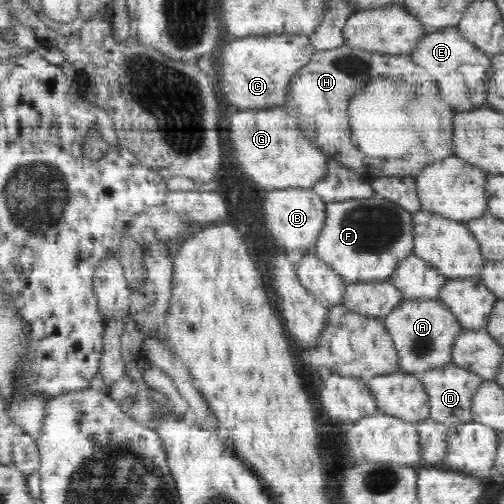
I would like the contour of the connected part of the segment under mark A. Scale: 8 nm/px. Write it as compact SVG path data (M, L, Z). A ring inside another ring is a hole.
M437 298L403 301L384 317L384 329L388 331L393 350L398 353L397 370L419 375L451 362L452 344L463 328L449 308Z

